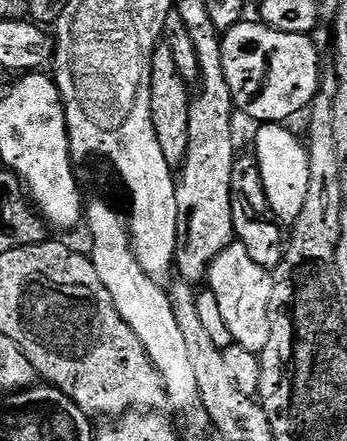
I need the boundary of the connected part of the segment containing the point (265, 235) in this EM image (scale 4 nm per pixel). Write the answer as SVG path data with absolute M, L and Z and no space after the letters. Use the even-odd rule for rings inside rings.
M242 153L235 158L232 165L232 225L237 242L248 249L248 257L256 261L265 271L273 272L284 261L288 242L287 228L272 213L268 205L268 193L264 193L264 181L260 177L260 165L257 158L250 153Z

